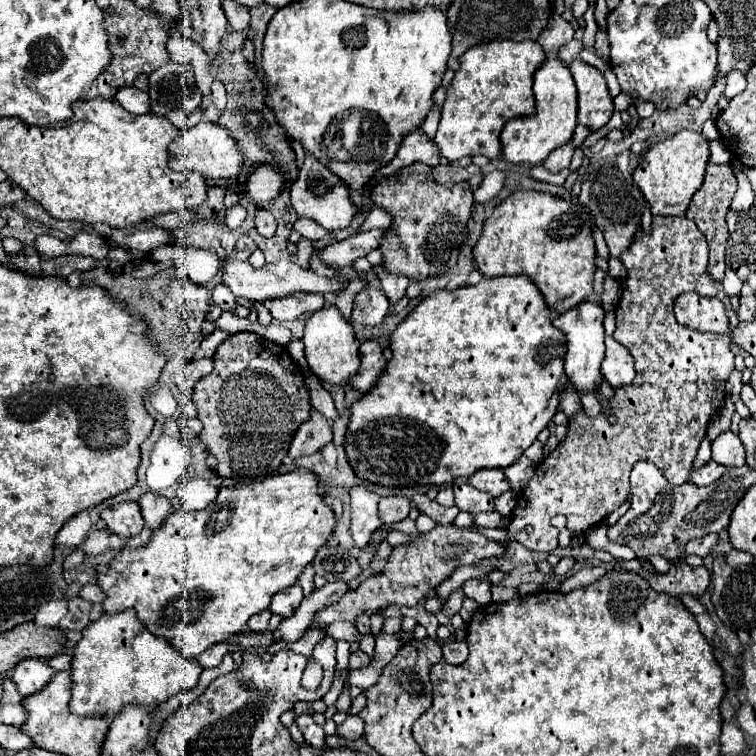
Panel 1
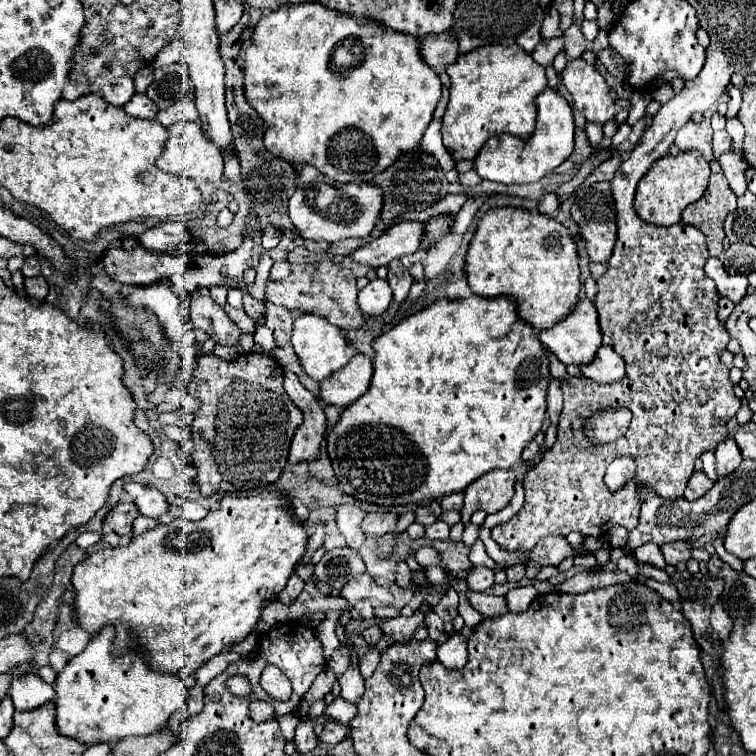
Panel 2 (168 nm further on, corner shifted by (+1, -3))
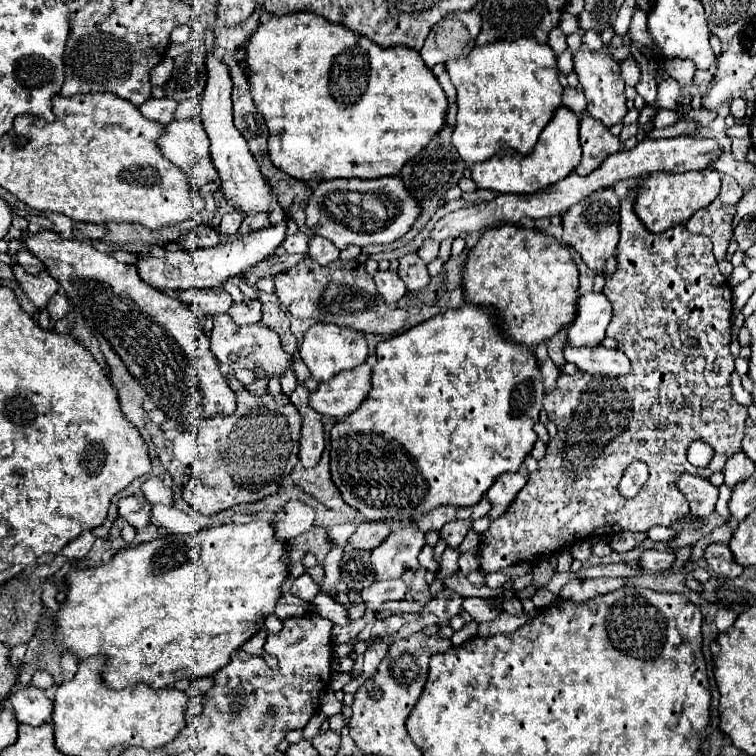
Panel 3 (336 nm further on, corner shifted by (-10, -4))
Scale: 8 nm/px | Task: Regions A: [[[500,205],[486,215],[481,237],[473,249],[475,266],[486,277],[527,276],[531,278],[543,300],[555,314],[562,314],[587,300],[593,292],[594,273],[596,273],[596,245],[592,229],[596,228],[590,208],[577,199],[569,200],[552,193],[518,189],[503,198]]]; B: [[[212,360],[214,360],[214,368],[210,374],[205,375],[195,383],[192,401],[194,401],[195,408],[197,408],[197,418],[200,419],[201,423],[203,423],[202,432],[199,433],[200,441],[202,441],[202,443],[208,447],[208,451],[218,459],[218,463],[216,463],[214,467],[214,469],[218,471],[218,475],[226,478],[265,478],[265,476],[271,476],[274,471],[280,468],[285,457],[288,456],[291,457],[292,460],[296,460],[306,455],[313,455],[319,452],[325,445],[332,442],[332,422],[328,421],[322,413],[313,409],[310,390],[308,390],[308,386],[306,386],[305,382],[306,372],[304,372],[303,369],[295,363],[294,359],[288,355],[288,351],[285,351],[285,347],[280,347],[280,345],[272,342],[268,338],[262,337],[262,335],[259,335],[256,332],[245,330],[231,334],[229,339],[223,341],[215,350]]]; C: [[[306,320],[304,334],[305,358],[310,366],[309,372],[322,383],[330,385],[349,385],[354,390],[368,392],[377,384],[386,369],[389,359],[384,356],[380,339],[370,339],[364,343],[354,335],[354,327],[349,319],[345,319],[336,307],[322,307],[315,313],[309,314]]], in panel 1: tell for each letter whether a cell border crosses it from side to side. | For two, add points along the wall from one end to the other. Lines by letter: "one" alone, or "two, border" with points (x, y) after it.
A: one
B: two, border (312, 408), (309, 411), (309, 416), (295, 430), (287, 448), (287, 455)
C: two, border (361, 343), (358, 347), (360, 366), (357, 374), (349, 382)

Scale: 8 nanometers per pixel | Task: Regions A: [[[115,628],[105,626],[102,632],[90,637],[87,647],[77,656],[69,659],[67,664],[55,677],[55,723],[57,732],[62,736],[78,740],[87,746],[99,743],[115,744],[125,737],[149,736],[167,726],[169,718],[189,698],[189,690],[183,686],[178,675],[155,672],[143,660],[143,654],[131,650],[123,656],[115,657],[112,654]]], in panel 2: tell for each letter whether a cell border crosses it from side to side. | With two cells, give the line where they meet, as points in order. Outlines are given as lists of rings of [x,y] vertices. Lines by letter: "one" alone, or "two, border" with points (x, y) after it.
A: one

